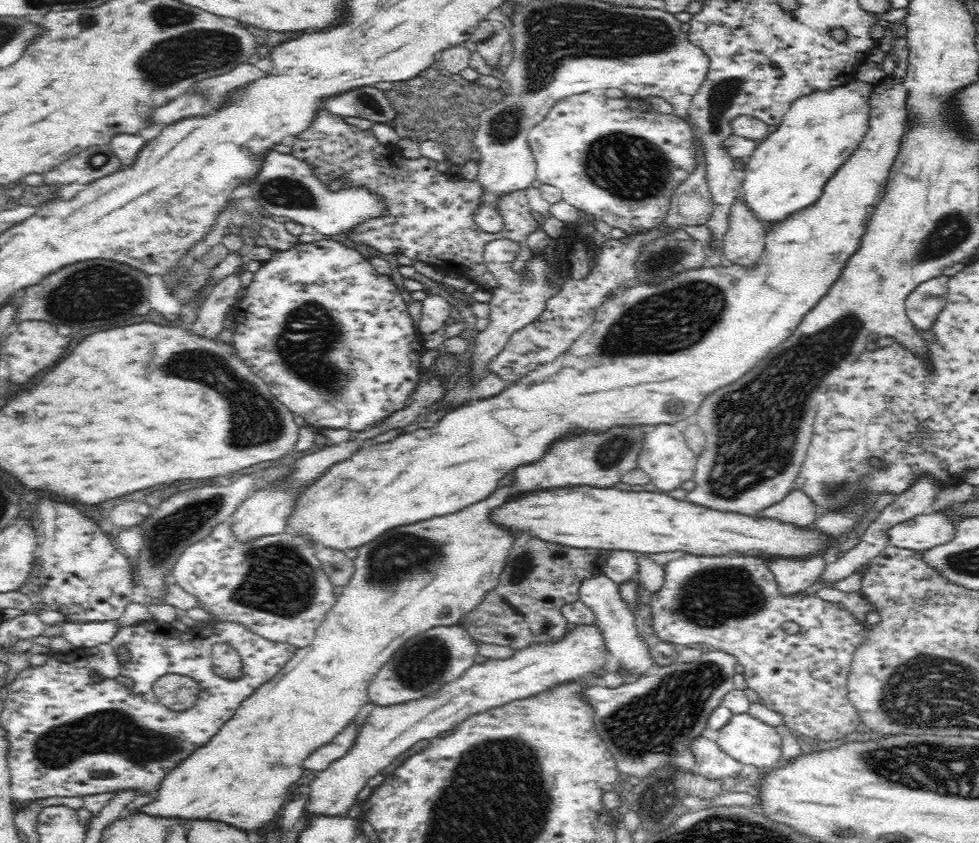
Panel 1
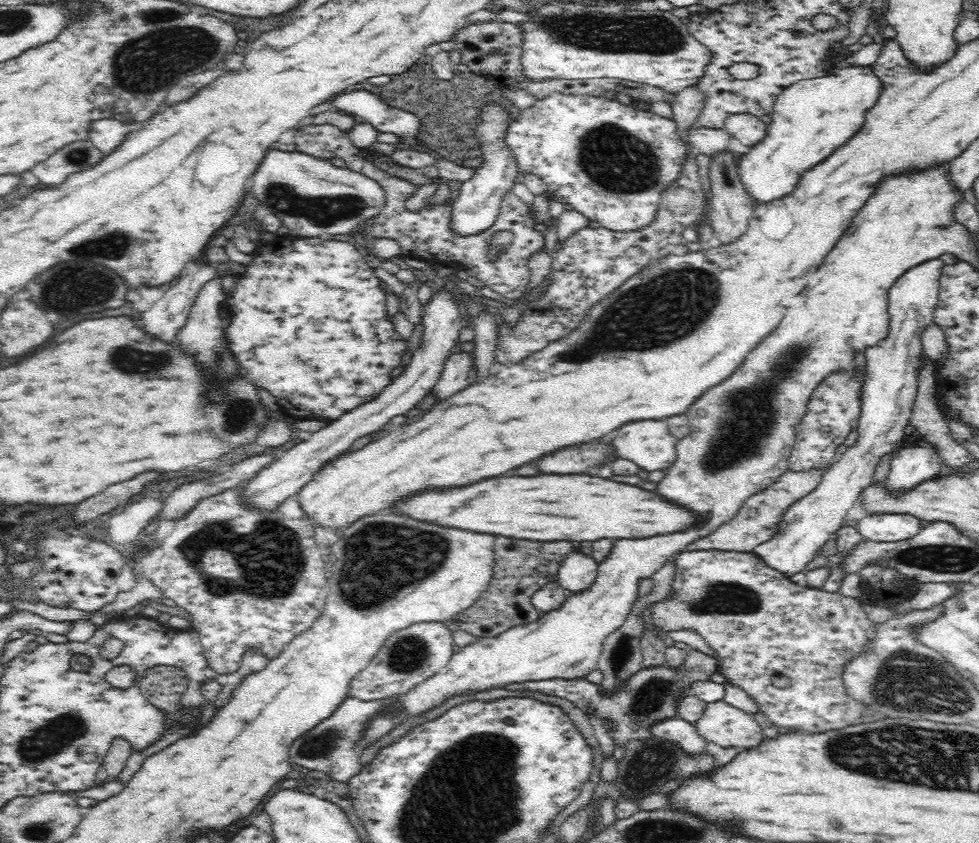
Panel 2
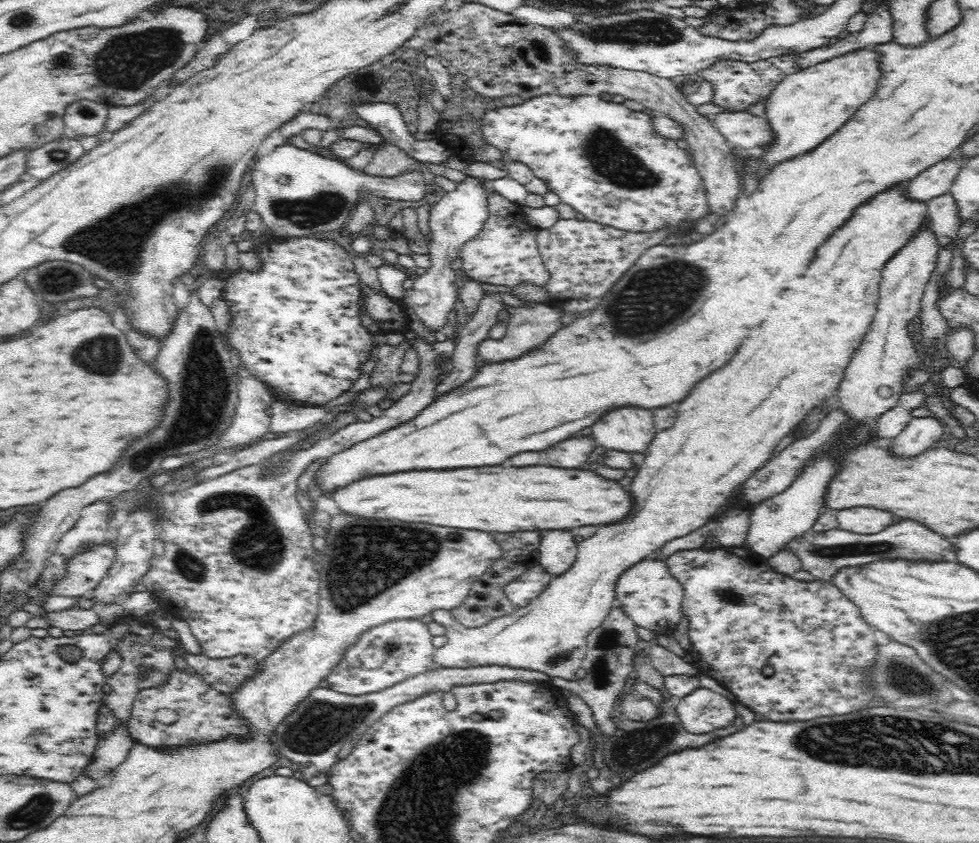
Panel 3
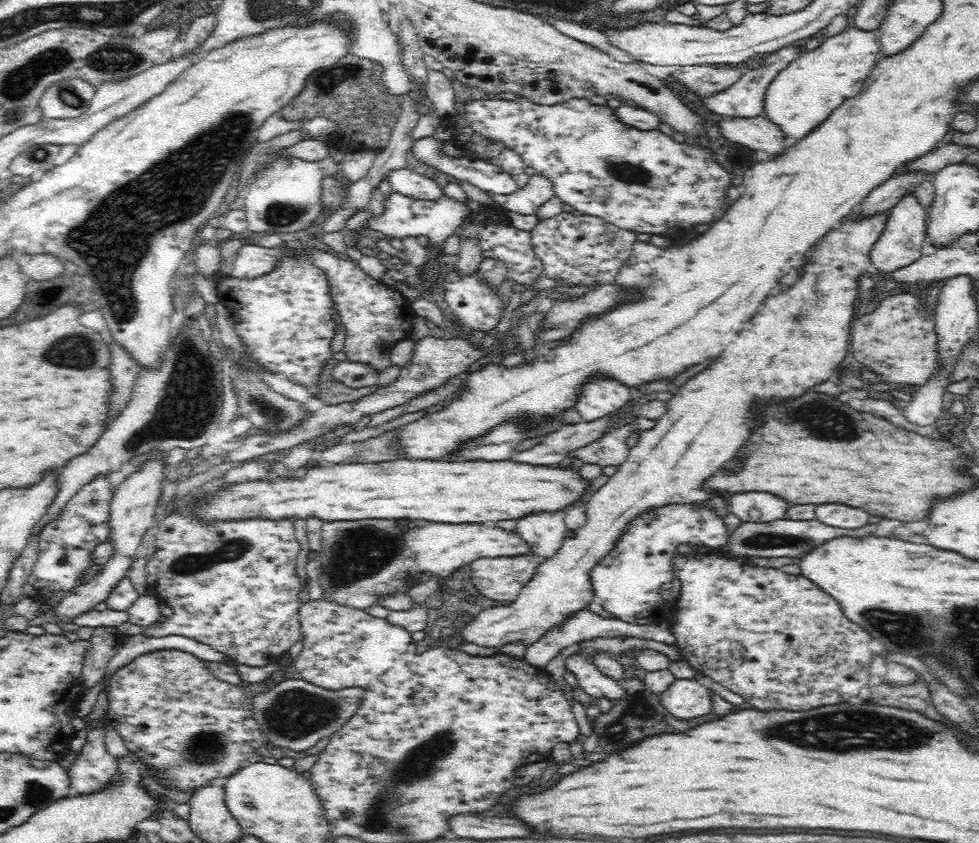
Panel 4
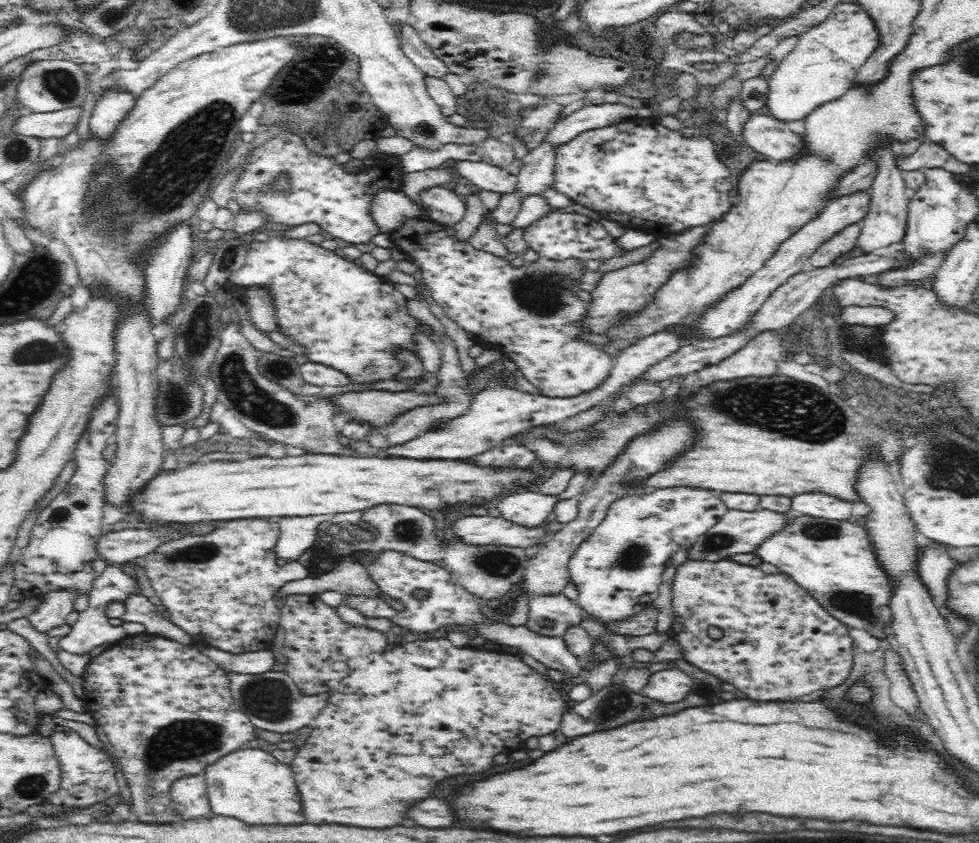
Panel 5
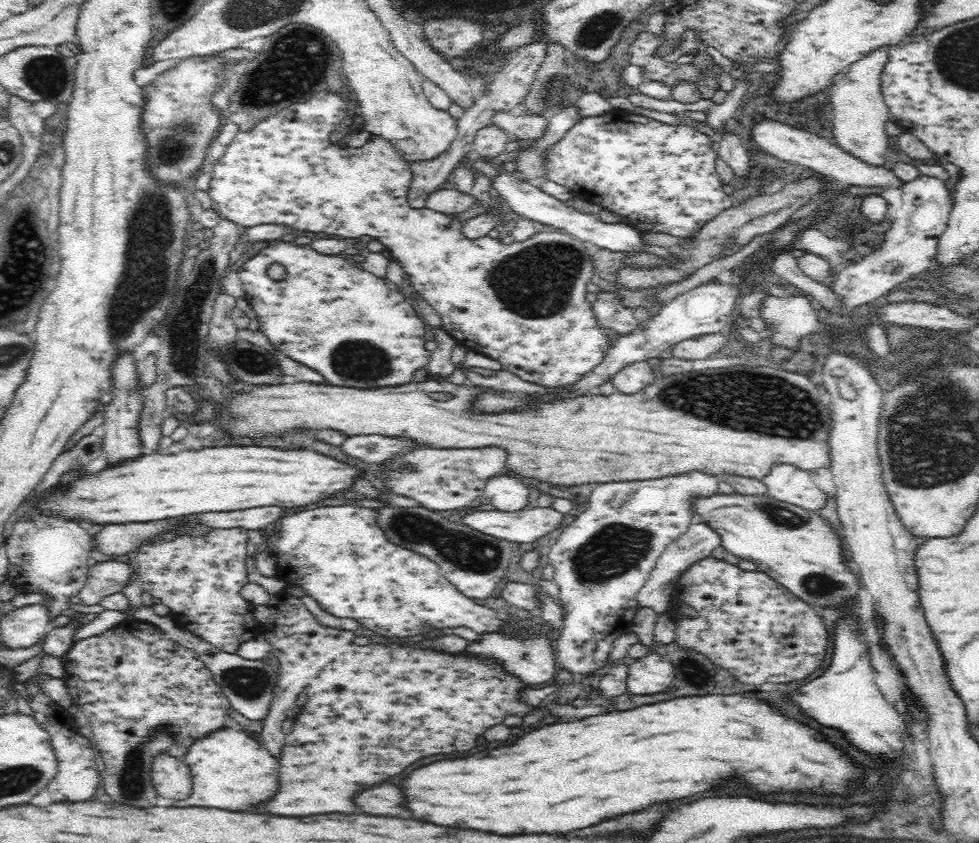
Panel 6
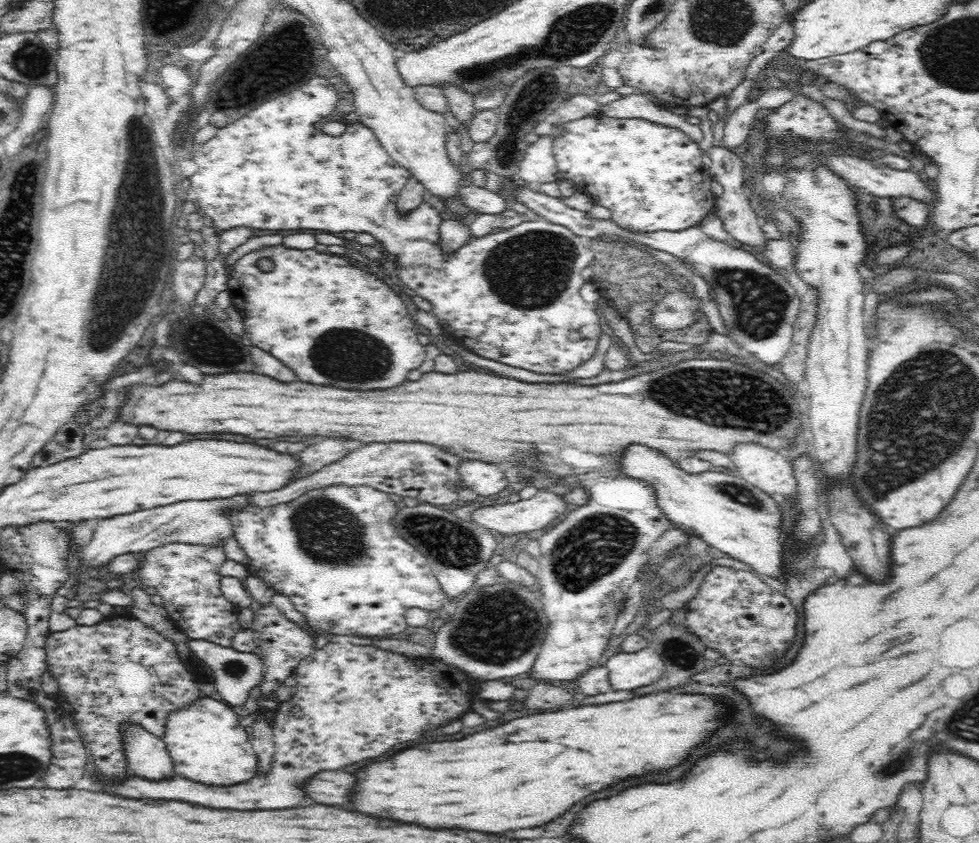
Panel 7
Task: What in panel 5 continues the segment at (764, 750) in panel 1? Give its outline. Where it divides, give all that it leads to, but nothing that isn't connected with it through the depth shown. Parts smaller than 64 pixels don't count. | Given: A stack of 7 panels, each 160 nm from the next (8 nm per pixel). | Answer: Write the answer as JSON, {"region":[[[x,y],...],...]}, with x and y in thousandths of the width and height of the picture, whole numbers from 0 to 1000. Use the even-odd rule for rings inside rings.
{"region":[[[676,792],[663,800],[655,823],[676,834],[691,833],[706,821],[704,802],[693,792]]]}

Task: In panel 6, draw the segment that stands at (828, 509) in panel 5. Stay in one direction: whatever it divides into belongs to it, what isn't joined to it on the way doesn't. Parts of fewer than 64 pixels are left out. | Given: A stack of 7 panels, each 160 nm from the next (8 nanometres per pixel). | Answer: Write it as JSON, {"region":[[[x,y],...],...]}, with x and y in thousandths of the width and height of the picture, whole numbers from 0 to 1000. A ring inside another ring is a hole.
{"region":[[[789,550],[784,562],[779,566],[777,572],[783,586],[799,595],[825,606],[838,605],[844,600],[845,587],[831,573],[827,559],[805,550]]]}

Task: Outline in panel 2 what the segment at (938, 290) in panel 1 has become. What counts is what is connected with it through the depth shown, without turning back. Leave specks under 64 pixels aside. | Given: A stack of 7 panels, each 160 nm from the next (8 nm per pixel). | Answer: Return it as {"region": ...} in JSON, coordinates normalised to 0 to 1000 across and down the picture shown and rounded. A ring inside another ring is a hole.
{"region":[[[960,306],[940,311],[921,321],[907,340],[905,396],[894,409],[882,415],[883,434],[879,435],[879,457],[875,463],[877,490],[871,508],[874,512],[872,527],[864,527],[856,534],[854,546],[838,563],[838,572],[824,587],[807,597],[792,619],[794,628],[788,637],[768,652],[791,676],[805,684],[821,679],[823,669],[831,664],[838,650],[849,638],[849,631],[862,622],[877,581],[891,572],[899,543],[909,539],[923,522],[923,508],[927,505],[932,491],[940,439],[944,437],[941,396],[953,380],[963,316]]]}

